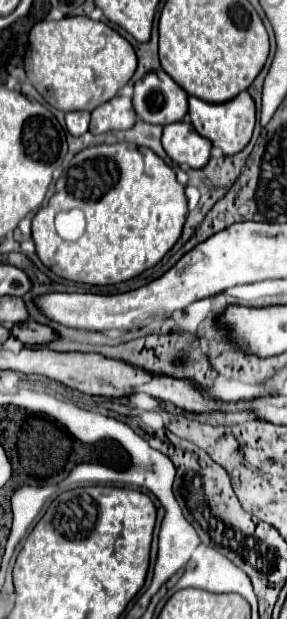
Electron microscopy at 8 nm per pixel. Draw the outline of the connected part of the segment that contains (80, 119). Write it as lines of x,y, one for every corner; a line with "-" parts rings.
67,112
65,114
65,122
67,122
67,130
73,136
81,136
87,132
89,126
89,112

